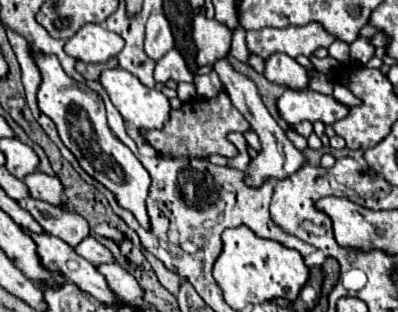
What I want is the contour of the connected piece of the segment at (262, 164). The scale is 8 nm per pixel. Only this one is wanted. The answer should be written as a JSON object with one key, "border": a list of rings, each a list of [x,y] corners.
{"border":[[[227,60],[215,62],[213,68],[215,68],[217,76],[221,78],[221,82],[223,82],[223,86],[225,86],[225,90],[227,90],[231,102],[233,102],[233,106],[245,116],[245,120],[249,122],[251,130],[257,132],[259,142],[261,142],[261,152],[257,152],[257,156],[249,160],[249,166],[247,166],[245,176],[243,176],[243,182],[245,182],[247,186],[259,188],[259,186],[263,186],[267,180],[273,180],[273,178],[285,180],[287,176],[293,176],[297,170],[301,170],[301,166],[305,166],[305,162],[307,162],[305,154],[293,146],[293,142],[285,136],[283,128],[273,120],[273,116],[269,114],[269,110],[265,108],[265,104],[263,104],[263,100],[261,100],[261,96],[259,96],[257,86],[255,86],[249,78],[241,76],[239,72],[235,72],[233,66],[231,66]]]}

